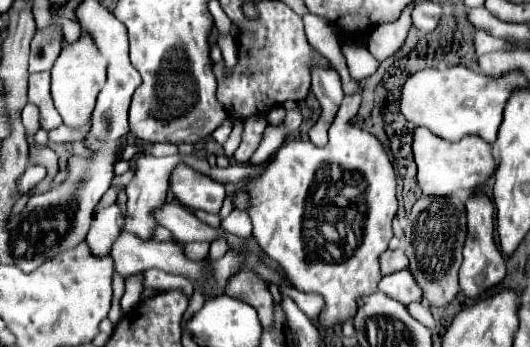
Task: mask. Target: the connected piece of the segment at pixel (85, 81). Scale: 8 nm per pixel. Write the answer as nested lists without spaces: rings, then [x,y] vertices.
[[[81,34],[77,42],[67,44],[61,50],[51,70],[51,96],[55,100],[55,108],[61,114],[65,126],[81,128],[91,124],[91,112],[95,108],[101,88],[105,86],[105,70],[107,70],[107,62],[103,62],[103,58],[95,50],[95,44],[91,42],[91,38],[87,38],[87,34]]]

